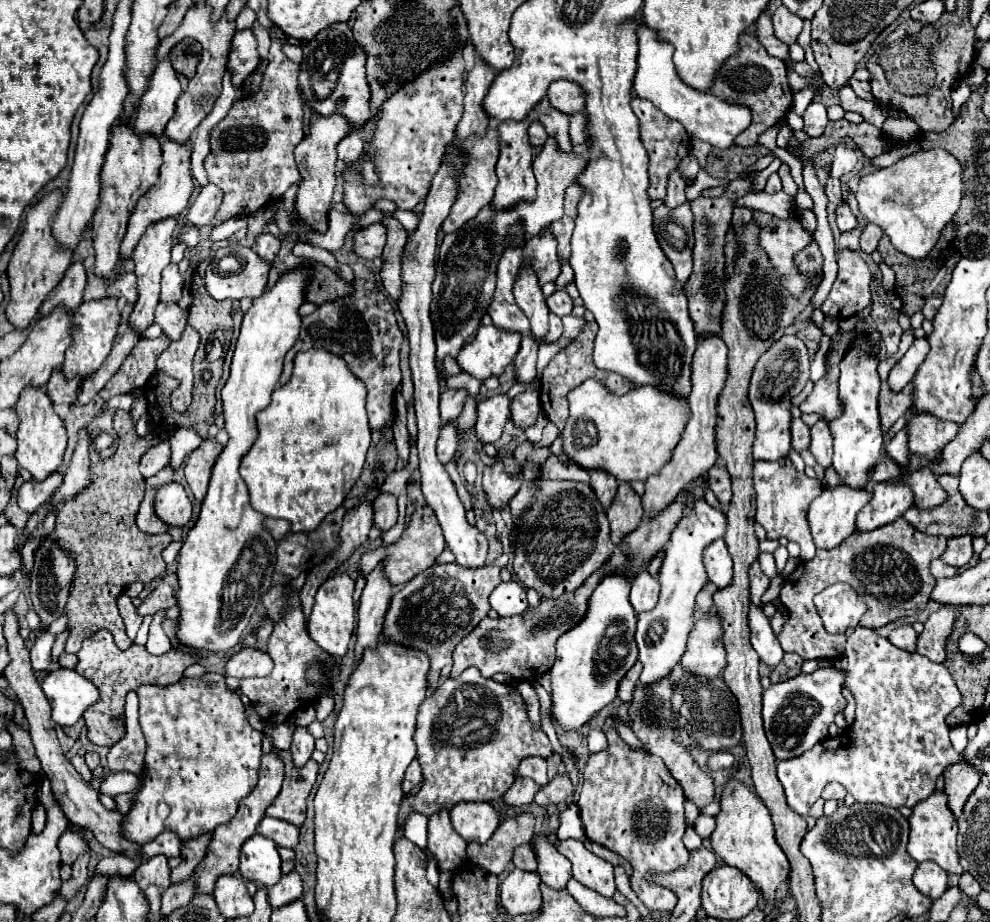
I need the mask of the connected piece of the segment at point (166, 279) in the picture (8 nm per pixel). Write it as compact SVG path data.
M168 264L162 272L160 302L178 302L182 298L182 278L176 264Z

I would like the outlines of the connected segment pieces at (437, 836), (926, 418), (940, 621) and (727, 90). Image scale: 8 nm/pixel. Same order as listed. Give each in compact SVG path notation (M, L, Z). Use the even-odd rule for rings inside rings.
M440 810L436 816L430 816L428 850L436 856L440 872L458 868L458 864L466 860L466 846L468 844L454 832L446 810Z
M908 414L908 436L910 436L910 452L924 456L928 460L938 460L944 444L956 438L958 424L936 420L930 414Z
M940 608L930 614L924 624L924 632L918 636L916 652L928 656L932 662L944 662L946 658L946 640L952 634L954 622L958 618L958 608Z
M746 30L744 34L740 34L740 50L736 52L736 56L730 56L728 62L724 62L710 88L710 94L718 96L720 100L746 106L752 112L752 124L736 138L738 146L756 146L758 136L770 126L776 126L790 112L792 90L786 74L788 66L764 52L764 46L756 40L754 30Z

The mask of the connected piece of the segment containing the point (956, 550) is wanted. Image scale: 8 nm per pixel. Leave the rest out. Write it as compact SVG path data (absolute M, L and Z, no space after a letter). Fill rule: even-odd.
M958 536L958 538L948 540L948 548L946 548L942 560L946 564L964 568L970 562L972 554L974 554L972 552L972 536Z

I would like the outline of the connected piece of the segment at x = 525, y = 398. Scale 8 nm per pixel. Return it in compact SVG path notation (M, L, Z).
M528 390L528 392L514 396L514 400L510 404L510 410L512 410L510 422L516 428L526 430L536 424L536 418L540 414L540 398L538 396L540 396L538 390Z

